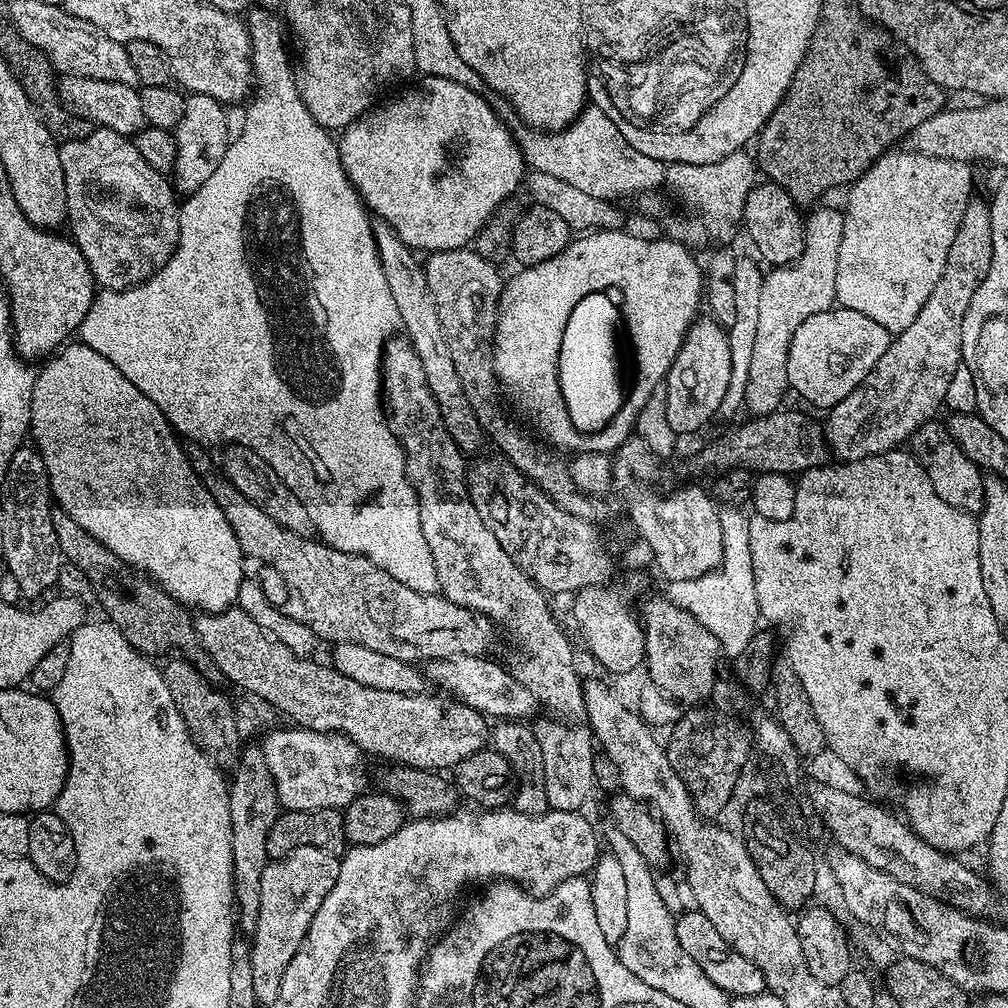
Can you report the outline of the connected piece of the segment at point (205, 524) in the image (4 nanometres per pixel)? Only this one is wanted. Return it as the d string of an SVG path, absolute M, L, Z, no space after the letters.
M68 342L63 345L51 358L43 361L44 369L41 367L36 373L34 390L28 401L28 418L30 421L30 436L34 441L34 447L44 460L44 465L48 471L48 487L52 490L52 499L58 505L59 511L70 514L86 534L98 538L106 550L114 550L122 562L126 562L137 572L153 580L162 591L170 594L179 602L192 610L205 612L223 612L224 609L233 607L238 598L238 590L244 581L244 567L242 566L242 550L238 546L238 538L234 538L234 530L230 530L230 522L226 522L226 514L214 502L214 498L208 493L202 477L192 469L192 464L188 460L188 452L176 439L177 433L172 427L172 423L150 402L110 358L102 358L98 350L90 350L90 346L79 342Z

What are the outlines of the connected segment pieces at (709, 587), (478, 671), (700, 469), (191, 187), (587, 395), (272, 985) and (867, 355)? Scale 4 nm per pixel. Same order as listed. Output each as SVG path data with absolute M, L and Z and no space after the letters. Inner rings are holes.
M724 508L720 512L722 528L722 562L713 571L702 574L702 578L673 580L667 585L667 599L694 618L718 638L723 655L733 658L745 650L746 644L758 631L762 617L758 598L754 594L754 570L750 558L749 517L738 508Z
M451 656L441 660L430 660L423 665L422 671L429 681L461 704L478 710L484 716L501 720L527 721L527 716L535 717L538 705L534 694L512 676L507 667L495 664L492 658L485 656ZM448 691L448 692L447 692ZM496 716L496 717L495 717Z
M777 410L763 418L752 418L729 432L712 440L692 460L692 472L700 476L704 471L719 474L731 468L746 468L753 474L761 472L782 472L799 474L807 468L827 465L830 460L828 441L824 439L824 429L800 412Z
M193 92L187 97L182 122L178 122L178 126L174 130L176 161L170 176L174 181L177 193L191 194L196 192L198 186L202 186L202 182L206 182L206 178L210 178L210 174L214 174L214 170L218 170L218 162L222 162L230 143L228 116L224 112L227 112L225 105L206 94Z
M598 296L588 297L580 308L573 312L572 324L568 324L568 336L564 337L564 372L568 372L568 408L563 415L566 420L572 423L570 426L571 434L590 434L600 436L620 412L624 412L624 404L632 400L632 392L636 392L635 376L638 370L630 370L634 366L643 364L641 355L633 349L628 353L628 360L616 352L616 344L620 344L620 324L616 324L616 308L612 304L604 304L604 298Z
M302 846L281 860L269 860L262 870L262 895L258 905L258 926L250 938L254 994L261 1005L271 1006L278 998L286 966L302 946L322 898L338 882L340 860L326 850Z
M833 306L819 312L810 314L798 330L794 330L794 338L790 342L790 354L786 358L786 374L788 375L789 389L797 392L808 404L824 404L825 409L833 408L850 390L854 390L874 370L874 362L886 354L890 346L893 333L886 330L886 326L878 326L878 322L873 322L871 318L866 318L866 314L858 314L858 310L850 310Z

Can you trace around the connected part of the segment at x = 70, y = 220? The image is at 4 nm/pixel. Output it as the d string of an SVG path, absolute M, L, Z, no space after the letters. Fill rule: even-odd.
M93 127L86 138L63 141L60 157L62 174L66 178L66 228L78 250L82 250L82 258L86 258L97 285L120 292L143 284L171 258L178 242L180 209L169 177L149 166L129 137L109 128Z

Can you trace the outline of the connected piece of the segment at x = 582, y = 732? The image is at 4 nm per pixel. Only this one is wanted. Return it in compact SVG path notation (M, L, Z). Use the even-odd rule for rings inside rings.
M539 720L535 721L534 731L538 746L542 746L542 774L546 774L548 807L553 812L580 812L594 789L594 737L583 723Z

